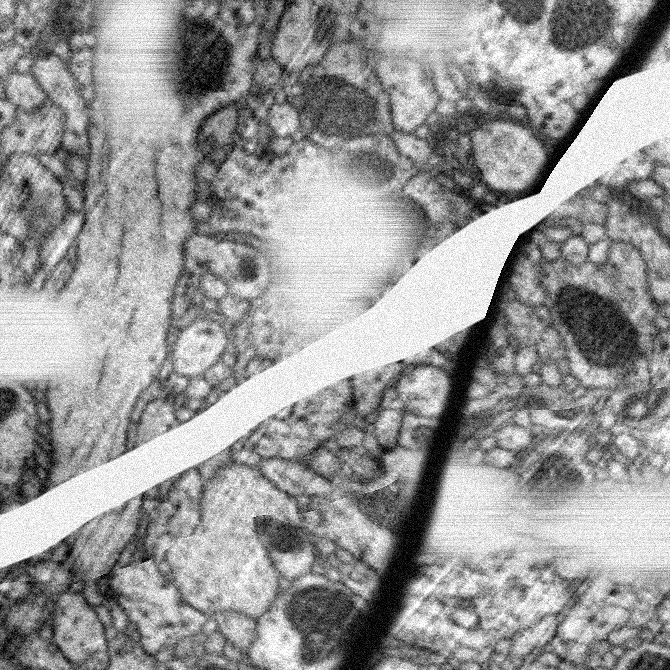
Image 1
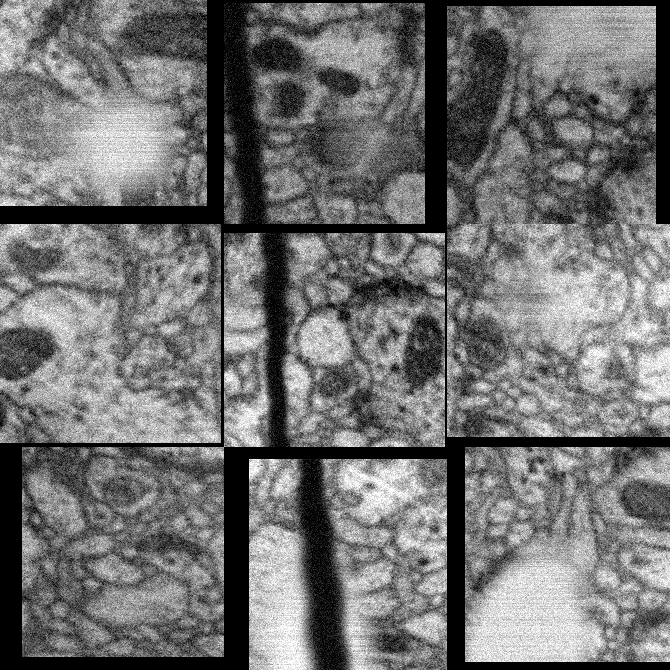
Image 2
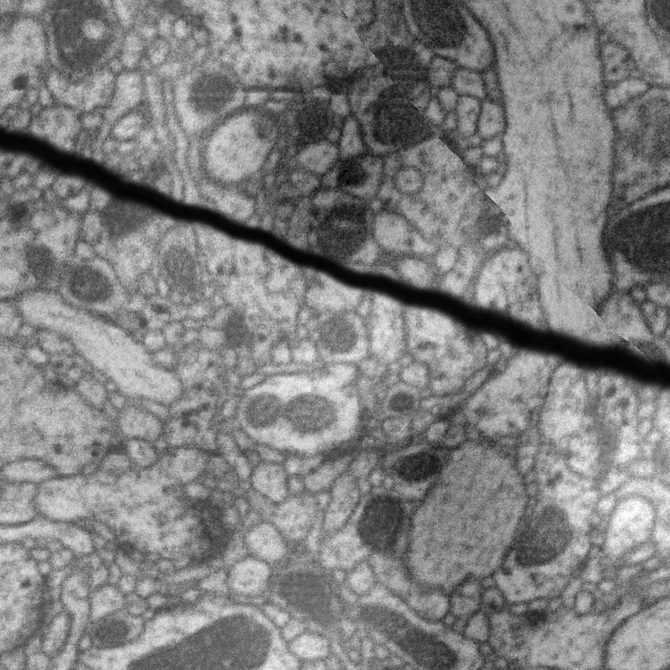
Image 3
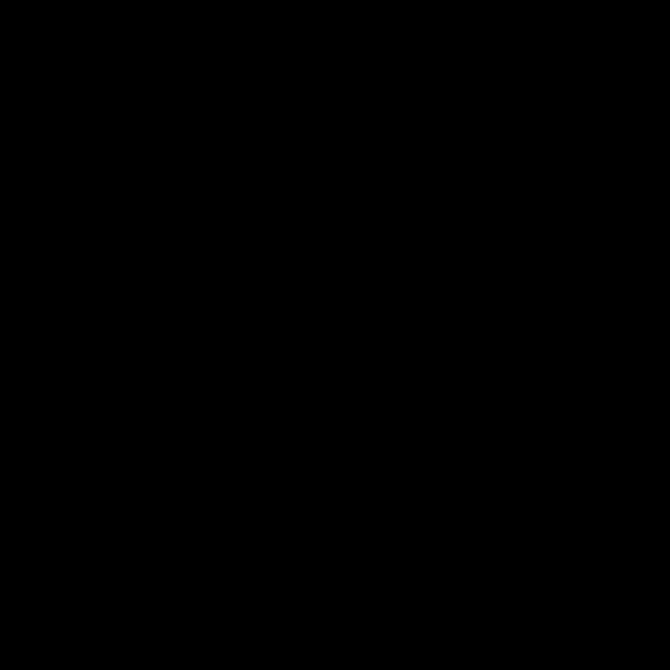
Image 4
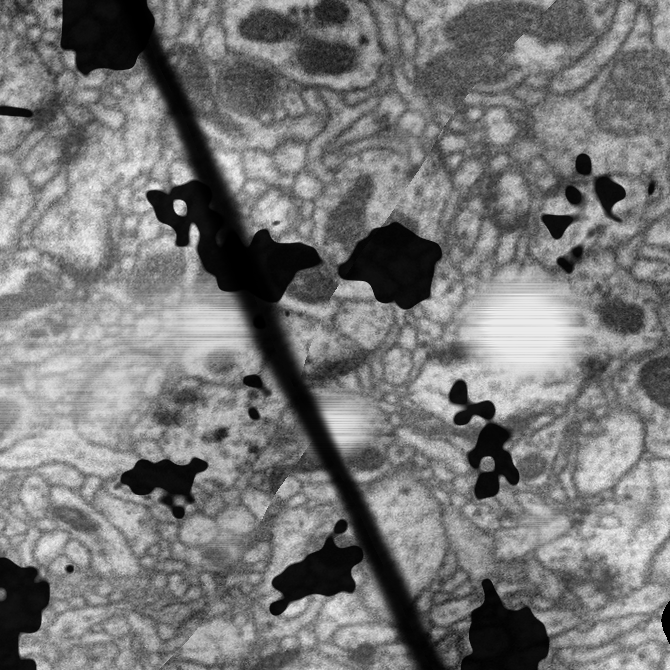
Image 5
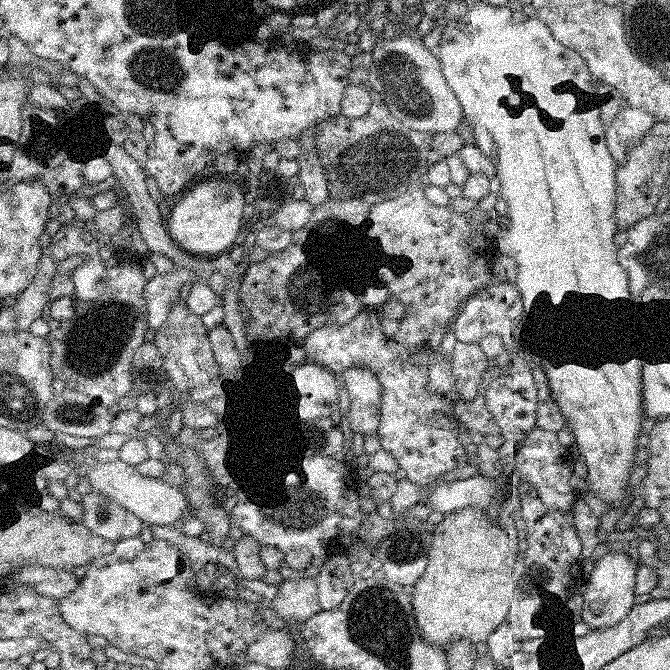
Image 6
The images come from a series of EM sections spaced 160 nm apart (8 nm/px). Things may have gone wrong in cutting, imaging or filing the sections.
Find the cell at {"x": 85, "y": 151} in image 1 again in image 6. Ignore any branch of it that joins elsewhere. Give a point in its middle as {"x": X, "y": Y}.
{"x": 627, "y": 130}

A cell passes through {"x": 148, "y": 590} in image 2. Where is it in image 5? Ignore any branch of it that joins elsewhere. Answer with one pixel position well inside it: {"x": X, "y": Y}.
{"x": 475, "y": 549}

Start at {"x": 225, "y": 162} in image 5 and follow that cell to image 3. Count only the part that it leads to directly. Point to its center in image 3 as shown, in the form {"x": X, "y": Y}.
{"x": 318, "y": 157}

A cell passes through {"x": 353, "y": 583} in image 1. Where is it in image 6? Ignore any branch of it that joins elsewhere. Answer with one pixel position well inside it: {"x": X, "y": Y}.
{"x": 335, "y": 580}

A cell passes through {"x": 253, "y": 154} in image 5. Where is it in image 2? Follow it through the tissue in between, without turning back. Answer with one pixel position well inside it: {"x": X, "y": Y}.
{"x": 298, "y": 212}

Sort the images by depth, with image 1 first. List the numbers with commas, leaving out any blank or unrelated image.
1, 6, 3, 2, 5

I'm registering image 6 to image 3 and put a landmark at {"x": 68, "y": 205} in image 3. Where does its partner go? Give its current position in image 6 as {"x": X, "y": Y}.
{"x": 26, "y": 338}

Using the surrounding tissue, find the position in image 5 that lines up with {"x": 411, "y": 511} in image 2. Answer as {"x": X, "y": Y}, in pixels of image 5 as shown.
{"x": 244, "y": 423}

